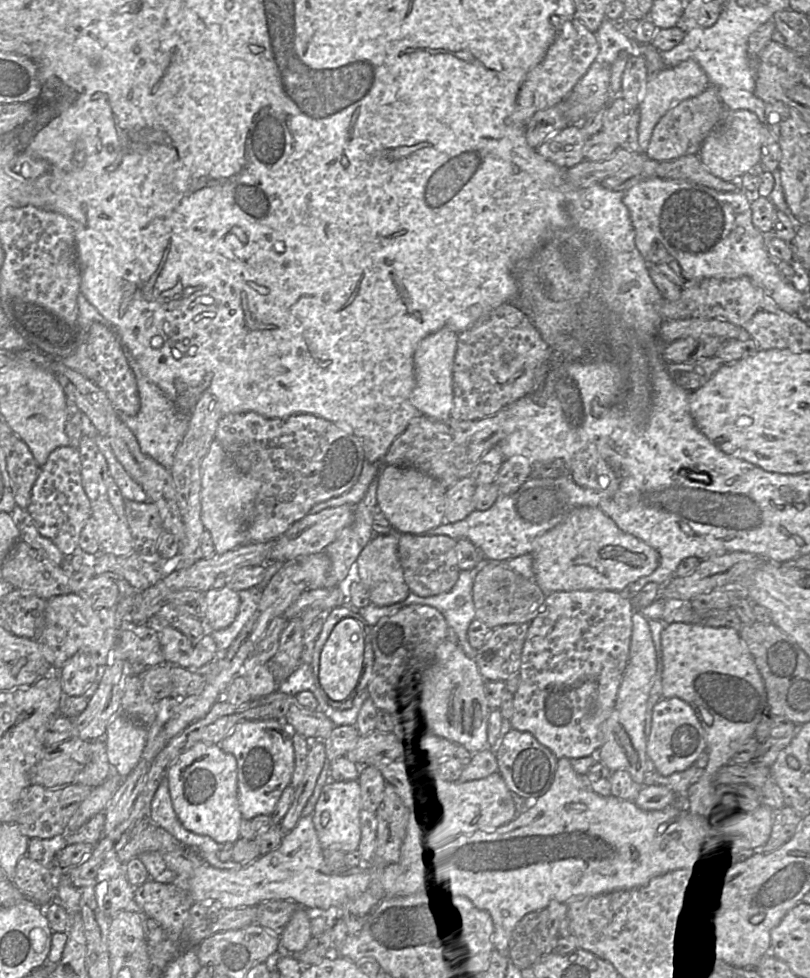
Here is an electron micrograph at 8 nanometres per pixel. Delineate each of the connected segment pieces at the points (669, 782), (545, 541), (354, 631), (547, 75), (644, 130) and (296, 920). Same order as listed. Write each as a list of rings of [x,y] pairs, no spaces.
[[[689,767],[682,772],[669,776],[662,776],[657,771],[645,772],[643,786],[663,785],[670,788],[675,794],[675,801],[671,806],[679,809],[688,809],[687,790],[703,773],[702,768]]]
[[[574,508],[563,521],[533,542],[534,581],[548,595],[559,591],[624,591],[658,566],[658,553],[633,535],[620,530],[600,508]]]
[[[345,618],[336,624],[320,656],[320,667],[316,685],[322,697],[329,701],[342,701],[356,688],[363,666],[364,636],[360,623],[353,618]]]
[[[553,15],[550,20],[556,28],[555,40],[544,59],[527,73],[520,87],[513,113],[513,120],[517,122],[527,124],[536,112],[563,101],[596,61],[599,53],[599,43],[595,34],[577,17]]]
[[[692,59],[685,60],[674,67],[666,67],[655,76],[649,77],[643,94],[643,100],[638,108],[640,115],[638,142],[641,152],[646,152],[656,125],[670,109],[684,100],[700,95],[709,85],[706,73]]]
[[[300,907],[295,911],[281,934],[280,953],[296,953],[306,947],[313,937],[311,919],[307,908]]]

